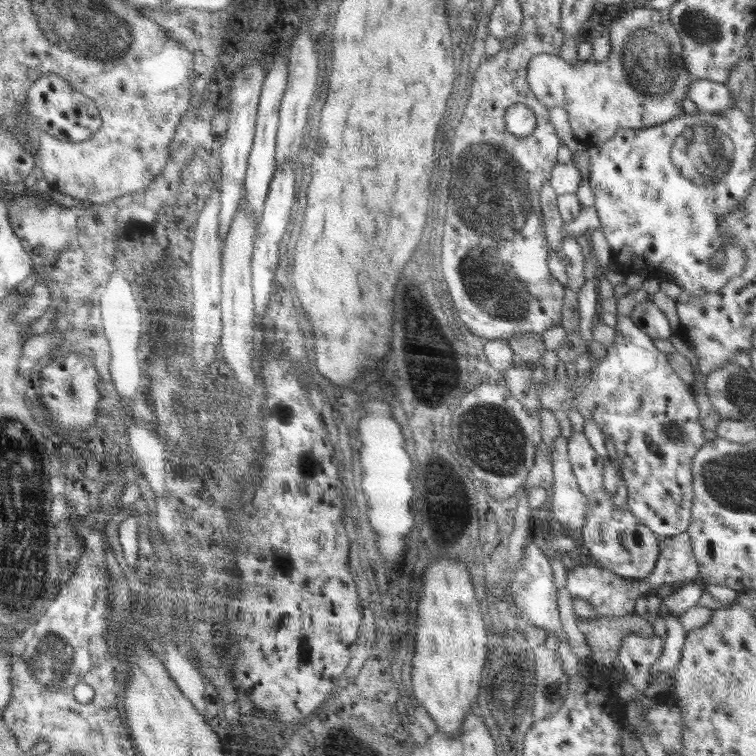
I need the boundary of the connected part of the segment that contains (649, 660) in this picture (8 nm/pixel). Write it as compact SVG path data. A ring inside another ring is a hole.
M630 634L622 639L617 658L626 679L637 690L650 685L651 666L661 657L663 645L664 639L657 635L648 638Z

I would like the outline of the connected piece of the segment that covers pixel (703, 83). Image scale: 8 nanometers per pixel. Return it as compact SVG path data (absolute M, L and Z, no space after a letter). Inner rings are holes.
M698 79L691 82L687 96L698 110L708 114L720 114L735 105L726 84L711 80Z

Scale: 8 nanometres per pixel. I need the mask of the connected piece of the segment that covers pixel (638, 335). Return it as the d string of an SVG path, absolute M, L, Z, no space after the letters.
M623 311L623 313L618 314L616 318L617 324L614 326L616 338L614 338L614 342L607 347L607 354L604 356L604 359L598 361L598 364L593 369L591 368L590 378L588 378L584 388L582 388L578 394L572 392L564 382L554 377L551 381L544 381L544 386L542 386L542 390L540 390L540 394L537 394L537 396L539 397L541 406L552 413L558 412L558 410L564 410L564 412L568 413L571 408L579 410L585 421L591 418L600 427L602 434L609 436L609 439L612 440L612 444L614 444L616 456L618 460L620 460L620 469L622 472L620 478L628 489L628 501L625 507L630 509L630 512L632 512L634 516L637 516L642 524L650 528L660 540L663 540L664 538L671 538L672 536L687 532L688 525L692 518L691 508L694 500L692 460L696 452L698 452L707 441L703 435L705 429L700 425L700 421L698 420L698 403L696 403L692 388L686 385L683 380L680 380L680 377L670 366L666 354L658 351L653 344L653 339L642 332L638 326L634 325L634 322L630 319L630 316L628 316L628 311Z

